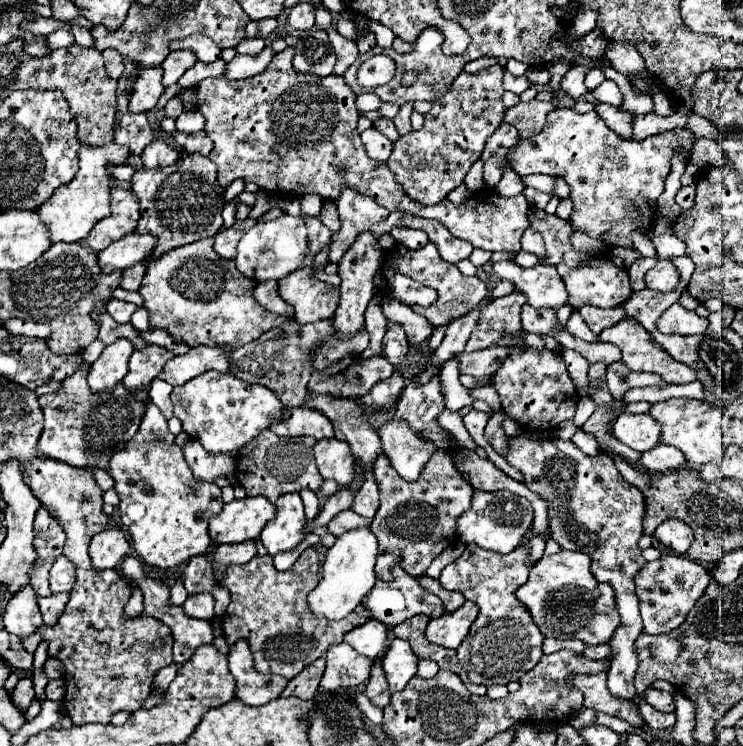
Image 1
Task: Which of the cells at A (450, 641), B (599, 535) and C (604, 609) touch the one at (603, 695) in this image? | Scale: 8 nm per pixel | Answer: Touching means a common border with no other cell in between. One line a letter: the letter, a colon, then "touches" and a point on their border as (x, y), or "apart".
A: apart
B: touches (612, 693)
C: apart

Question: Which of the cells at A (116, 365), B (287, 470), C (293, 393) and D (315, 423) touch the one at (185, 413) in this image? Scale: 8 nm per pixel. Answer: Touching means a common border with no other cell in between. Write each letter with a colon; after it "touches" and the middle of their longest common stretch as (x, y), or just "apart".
A: apart
B: touches (252, 439)
C: touches (261, 385)
D: touches (281, 420)

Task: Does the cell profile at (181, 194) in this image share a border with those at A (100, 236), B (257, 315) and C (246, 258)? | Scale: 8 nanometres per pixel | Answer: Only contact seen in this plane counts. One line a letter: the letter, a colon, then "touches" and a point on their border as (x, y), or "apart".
A: touches (138, 208)
B: touches (179, 247)
C: apart

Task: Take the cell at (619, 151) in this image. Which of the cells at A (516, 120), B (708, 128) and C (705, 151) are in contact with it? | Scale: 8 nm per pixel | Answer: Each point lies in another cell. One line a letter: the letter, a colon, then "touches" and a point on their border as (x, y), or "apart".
A: touches (542, 125)
B: touches (690, 132)
C: touches (690, 147)

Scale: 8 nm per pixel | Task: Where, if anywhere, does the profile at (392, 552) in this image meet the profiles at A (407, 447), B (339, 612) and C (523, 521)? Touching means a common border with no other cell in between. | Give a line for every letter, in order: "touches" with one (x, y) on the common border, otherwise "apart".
A: touches (400, 475)
B: touches (377, 550)
C: touches (462, 513)

